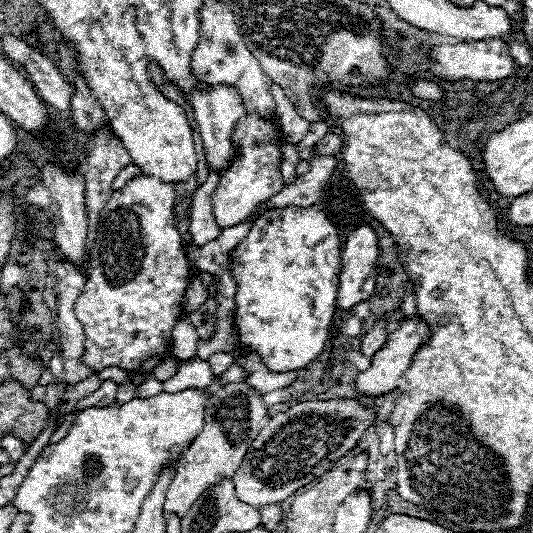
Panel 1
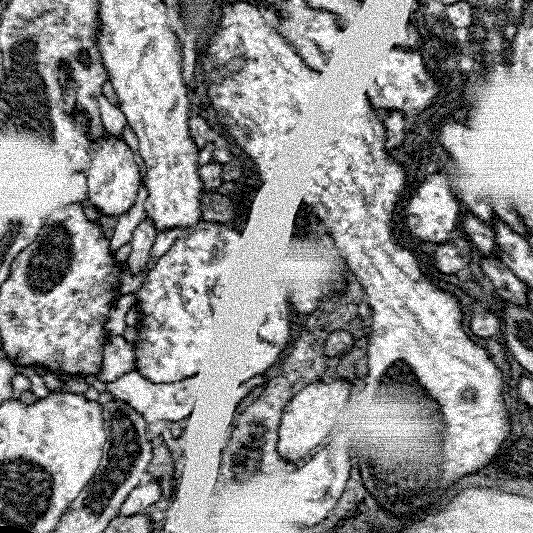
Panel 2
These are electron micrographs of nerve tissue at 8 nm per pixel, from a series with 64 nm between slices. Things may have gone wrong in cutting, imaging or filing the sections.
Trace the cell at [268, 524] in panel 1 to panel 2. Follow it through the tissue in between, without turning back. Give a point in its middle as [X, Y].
[140, 527]

